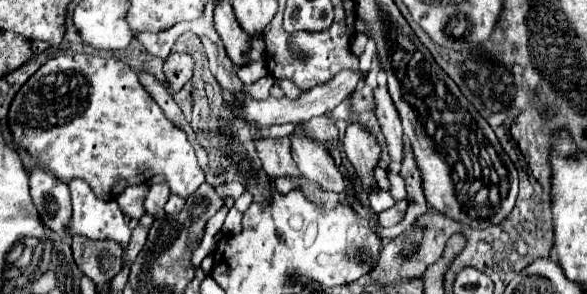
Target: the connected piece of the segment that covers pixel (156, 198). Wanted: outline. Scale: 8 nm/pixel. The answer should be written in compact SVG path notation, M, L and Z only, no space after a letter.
M157 183L157 185L151 185L149 187L149 193L147 193L147 199L145 199L145 209L153 215L161 215L163 211L163 205L167 203L171 191L169 191L169 185L167 183Z

